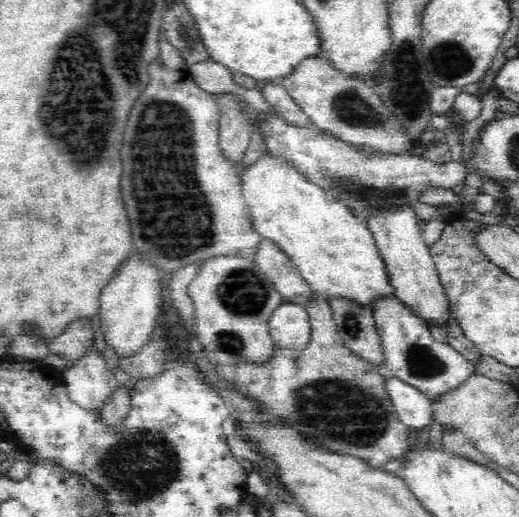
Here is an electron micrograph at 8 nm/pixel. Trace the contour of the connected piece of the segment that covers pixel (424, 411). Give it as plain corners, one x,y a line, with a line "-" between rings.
387,376
387,392
396,409
398,420
410,429
413,437
430,425
433,402
424,397
420,390
398,378

